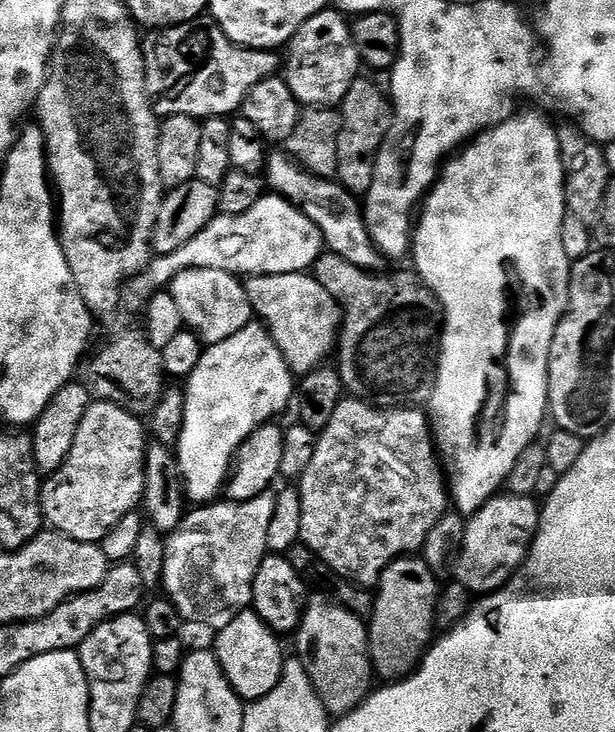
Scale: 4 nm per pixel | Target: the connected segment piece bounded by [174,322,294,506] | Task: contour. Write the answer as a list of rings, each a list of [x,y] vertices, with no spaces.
[[[250,322],[238,330],[238,334],[207,345],[200,353],[198,366],[186,377],[185,384],[188,385],[182,388],[186,404],[184,429],[174,451],[180,461],[180,475],[184,477],[184,491],[189,501],[203,506],[221,495],[232,455],[240,449],[246,437],[258,426],[275,421],[276,415],[286,411],[288,404],[290,408],[294,400],[294,377],[267,328],[259,322]]]

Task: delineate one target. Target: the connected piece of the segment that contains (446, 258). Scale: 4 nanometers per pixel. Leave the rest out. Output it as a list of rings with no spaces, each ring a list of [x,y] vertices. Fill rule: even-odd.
[[[520,112],[517,116],[510,117],[509,120],[503,120],[504,119],[501,119],[499,122],[493,124],[492,127],[487,128],[485,132],[481,132],[475,140],[471,141],[471,143],[469,143],[463,150],[457,151],[455,155],[441,167],[440,175],[436,183],[432,185],[426,199],[423,201],[422,211],[419,213],[418,223],[415,225],[414,235],[410,240],[410,256],[411,259],[416,259],[416,265],[414,265],[415,271],[418,273],[420,279],[424,281],[425,286],[432,291],[432,295],[436,297],[442,312],[444,308],[444,324],[442,320],[442,331],[438,336],[436,385],[432,391],[432,398],[430,401],[430,409],[432,408],[432,412],[430,411],[430,427],[436,445],[436,451],[439,459],[442,461],[442,471],[446,477],[451,503],[454,505],[455,511],[459,512],[460,515],[465,518],[473,516],[483,504],[492,499],[493,496],[497,495],[497,493],[507,485],[510,470],[514,470],[514,462],[518,462],[518,457],[522,455],[522,450],[526,450],[531,444],[537,443],[539,436],[536,435],[539,434],[540,427],[543,426],[544,420],[546,424],[546,413],[548,412],[548,359],[550,358],[550,346],[554,342],[556,327],[560,325],[560,319],[563,318],[564,311],[568,308],[568,287],[572,281],[573,261],[569,260],[565,248],[562,247],[562,222],[566,215],[566,209],[564,207],[564,167],[562,166],[562,158],[560,157],[560,147],[558,146],[558,138],[556,137],[556,128],[546,117],[539,116],[536,112]]]

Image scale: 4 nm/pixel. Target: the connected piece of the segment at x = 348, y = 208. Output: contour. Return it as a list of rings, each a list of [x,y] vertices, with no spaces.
[[[284,150],[269,151],[262,176],[267,187],[275,195],[284,196],[295,208],[303,208],[304,213],[310,218],[310,222],[314,222],[314,226],[318,226],[327,251],[338,254],[338,258],[346,258],[346,262],[350,262],[350,266],[358,266],[373,274],[379,273],[383,269],[380,267],[386,264],[386,257],[380,253],[378,246],[370,238],[368,227],[364,221],[364,209],[361,201],[351,192],[346,191],[335,179],[315,176],[313,172],[307,172]]]

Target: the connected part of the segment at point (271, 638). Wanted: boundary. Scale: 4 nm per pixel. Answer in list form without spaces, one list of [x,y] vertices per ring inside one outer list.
[[[255,610],[236,613],[235,618],[225,628],[219,629],[215,636],[214,651],[218,662],[230,682],[230,686],[237,692],[241,700],[245,702],[260,700],[266,694],[270,694],[270,690],[274,690],[274,686],[278,686],[278,682],[282,678],[282,666],[286,653],[284,653],[283,646],[280,645],[281,637],[273,632],[270,626],[266,626],[266,622],[262,622],[262,618]]]

